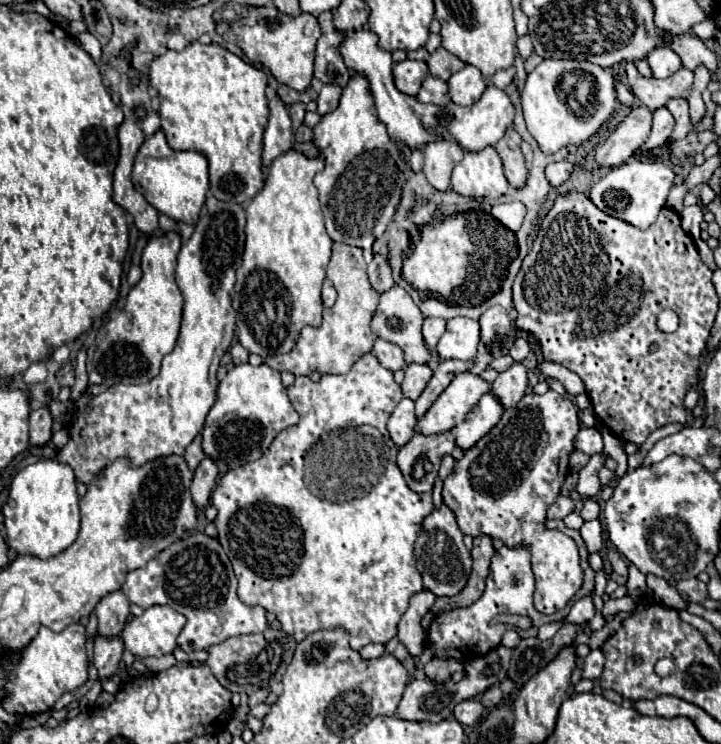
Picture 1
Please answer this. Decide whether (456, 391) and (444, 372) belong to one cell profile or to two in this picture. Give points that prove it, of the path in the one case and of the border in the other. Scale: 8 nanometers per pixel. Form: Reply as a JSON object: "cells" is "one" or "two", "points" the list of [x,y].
{"cells":"two","points":[[417,418],[423,417],[426,414],[426,411],[434,404],[434,401],[438,399],[440,393],[450,385],[458,373],[470,372]]}

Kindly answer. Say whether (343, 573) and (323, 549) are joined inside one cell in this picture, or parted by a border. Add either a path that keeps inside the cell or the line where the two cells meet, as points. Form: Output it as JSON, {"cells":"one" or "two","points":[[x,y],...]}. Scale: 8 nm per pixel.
{"cells":"one","points":[[328,565]]}

